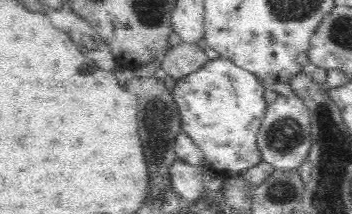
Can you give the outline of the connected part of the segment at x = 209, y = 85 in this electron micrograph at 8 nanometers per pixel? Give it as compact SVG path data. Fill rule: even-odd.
M220 56L208 60L201 68L176 81L172 95L180 110L182 132L203 151L205 157L203 165L238 174L262 161L256 141L267 107L264 91L265 83L256 74Z

